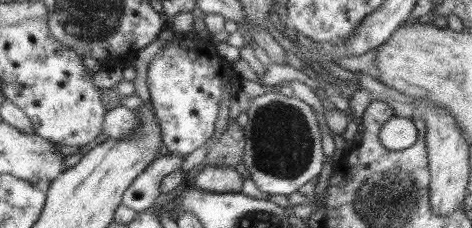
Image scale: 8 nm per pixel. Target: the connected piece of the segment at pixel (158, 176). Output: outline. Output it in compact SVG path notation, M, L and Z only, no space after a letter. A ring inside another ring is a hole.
M169 152L158 156L137 176L122 196L122 204L139 212L152 211L155 200L162 193L161 181L165 176L181 169L185 155Z

